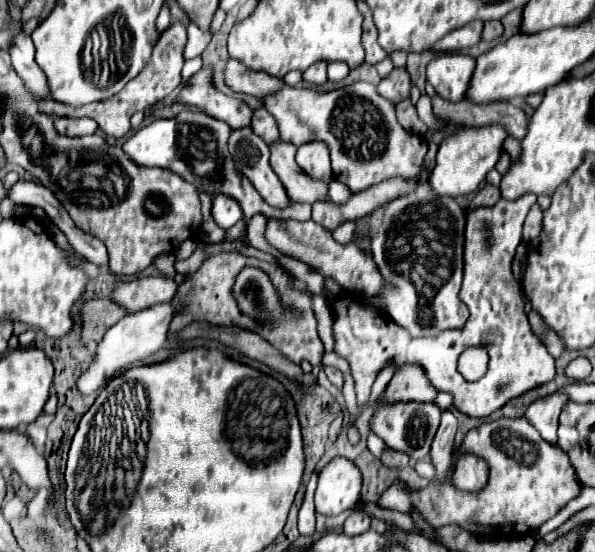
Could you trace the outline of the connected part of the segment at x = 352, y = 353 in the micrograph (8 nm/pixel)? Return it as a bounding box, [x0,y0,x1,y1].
[328,195,554,417]

